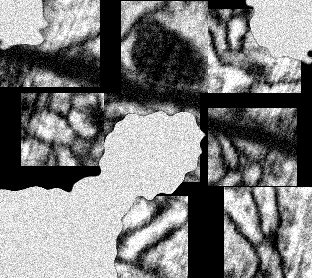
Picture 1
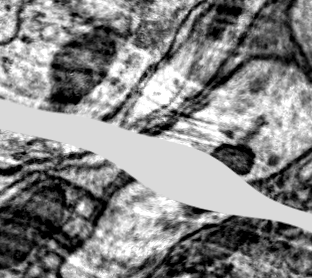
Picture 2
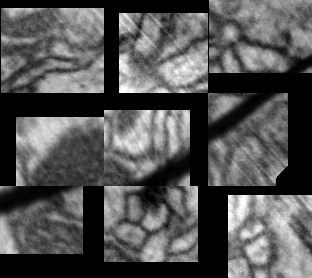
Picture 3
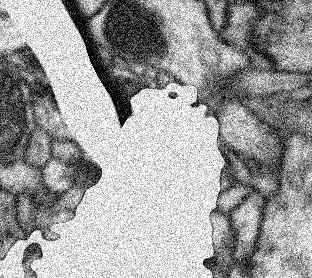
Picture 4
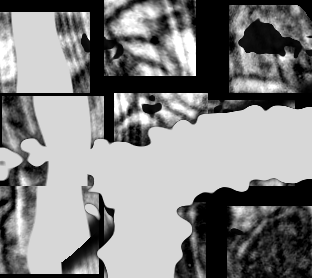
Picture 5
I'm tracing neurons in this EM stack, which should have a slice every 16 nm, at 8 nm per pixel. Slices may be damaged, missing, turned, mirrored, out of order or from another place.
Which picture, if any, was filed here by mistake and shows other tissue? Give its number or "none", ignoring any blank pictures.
2

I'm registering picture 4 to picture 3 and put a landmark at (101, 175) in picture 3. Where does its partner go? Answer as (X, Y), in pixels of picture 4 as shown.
(137, 57)

